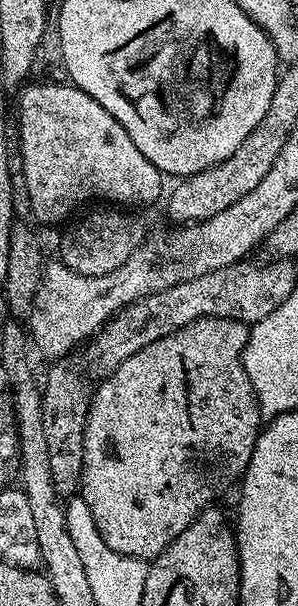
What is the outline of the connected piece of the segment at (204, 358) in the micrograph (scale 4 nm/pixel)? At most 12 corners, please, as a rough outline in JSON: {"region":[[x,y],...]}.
{"region":[[201,317],[93,390],[80,495],[151,562],[264,425],[247,322]]}

